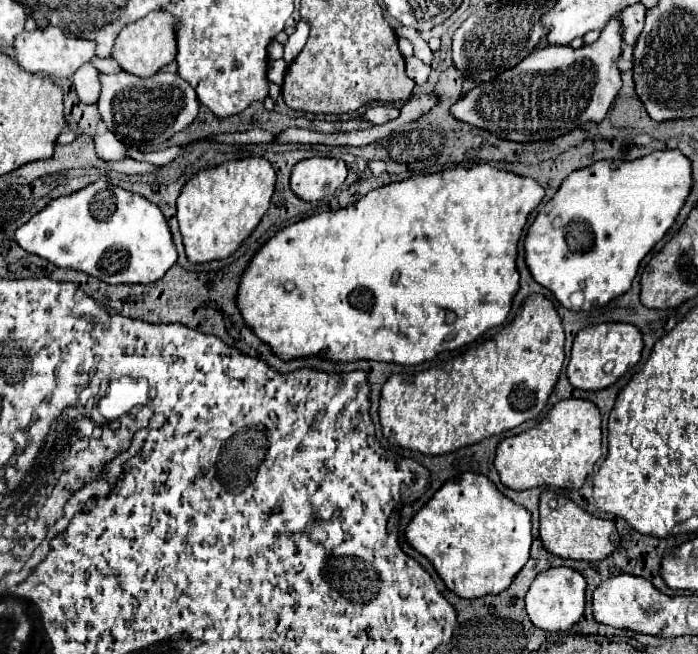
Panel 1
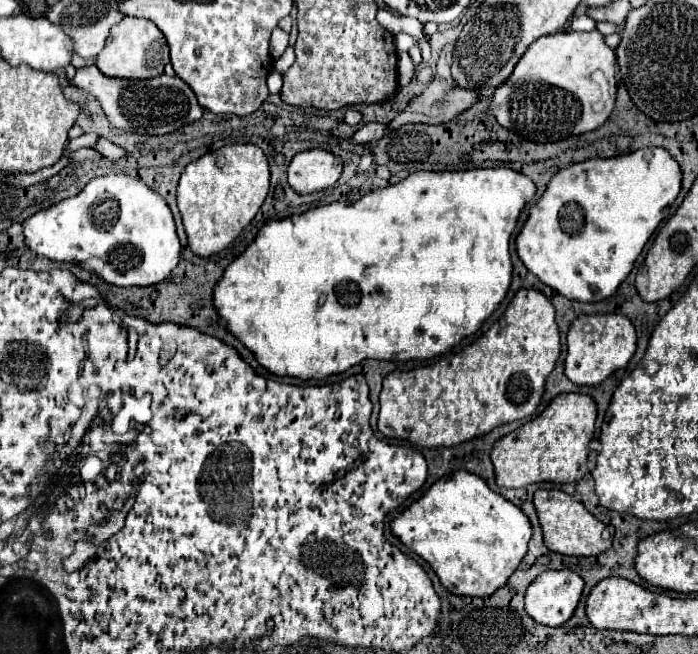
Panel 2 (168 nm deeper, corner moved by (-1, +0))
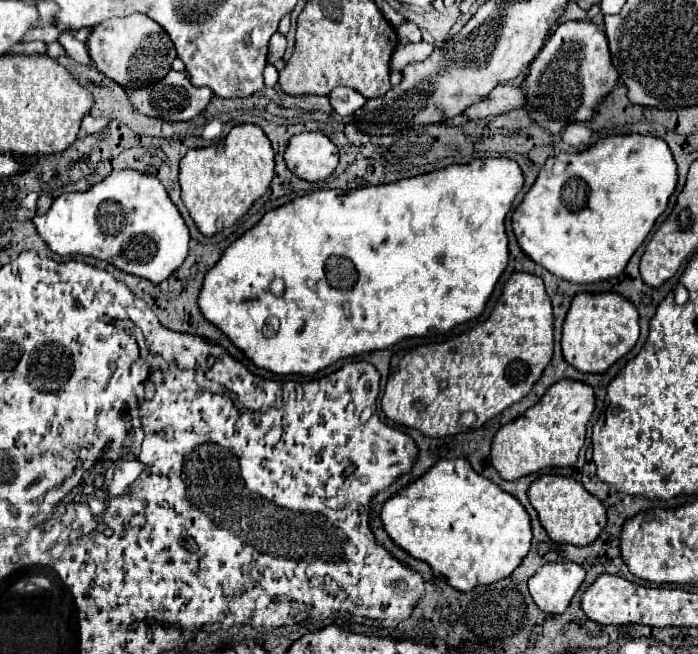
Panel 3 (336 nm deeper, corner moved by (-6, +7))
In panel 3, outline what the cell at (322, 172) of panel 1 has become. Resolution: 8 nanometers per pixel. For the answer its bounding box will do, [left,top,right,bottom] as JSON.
[285,132,339,182]

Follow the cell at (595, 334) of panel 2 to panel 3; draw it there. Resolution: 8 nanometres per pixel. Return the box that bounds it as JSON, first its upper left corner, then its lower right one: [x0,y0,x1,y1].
[563,294,639,372]

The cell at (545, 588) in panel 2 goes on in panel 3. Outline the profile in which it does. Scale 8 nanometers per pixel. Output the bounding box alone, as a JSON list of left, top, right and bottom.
[529,562,585,614]

